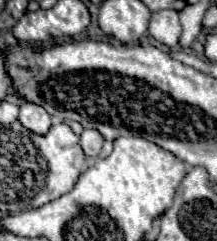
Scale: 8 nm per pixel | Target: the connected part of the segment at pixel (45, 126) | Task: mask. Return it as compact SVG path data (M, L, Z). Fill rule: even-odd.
M31 103L21 105L19 121L25 129L29 129L37 135L45 135L51 127L51 115L41 105L31 105Z

